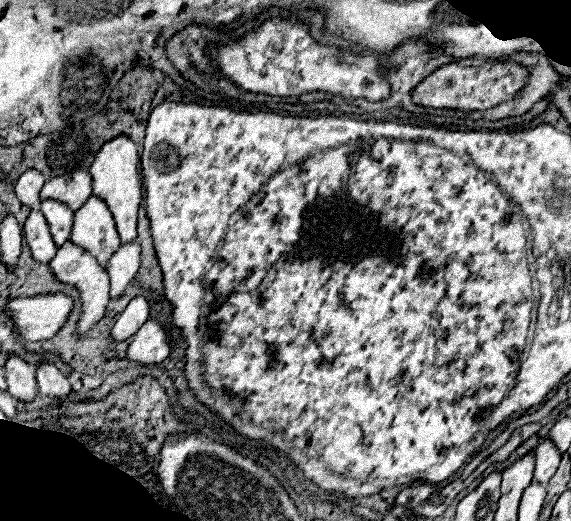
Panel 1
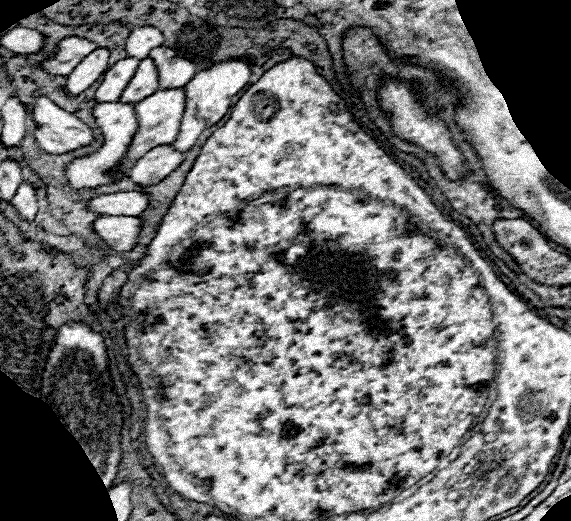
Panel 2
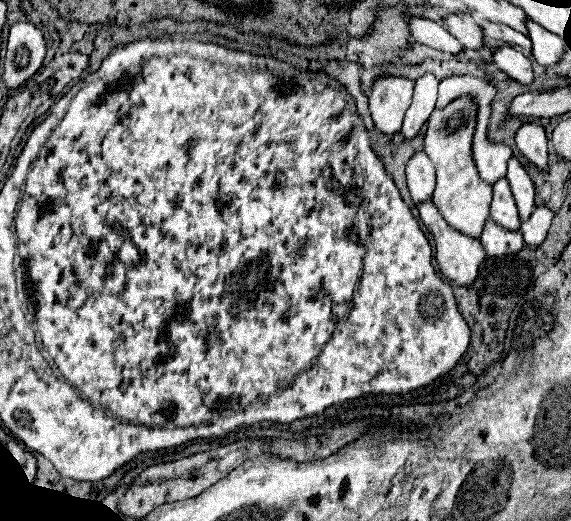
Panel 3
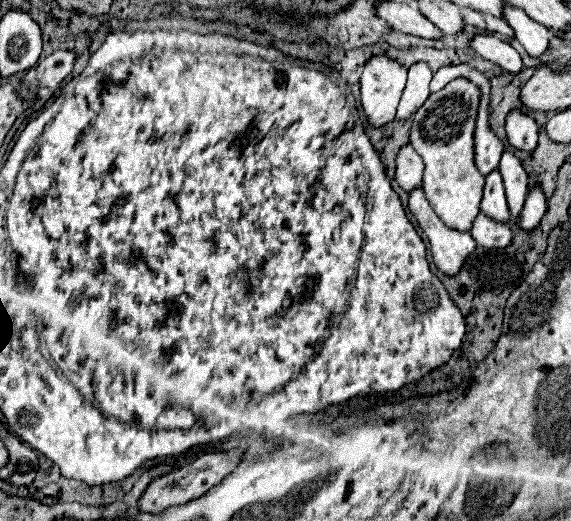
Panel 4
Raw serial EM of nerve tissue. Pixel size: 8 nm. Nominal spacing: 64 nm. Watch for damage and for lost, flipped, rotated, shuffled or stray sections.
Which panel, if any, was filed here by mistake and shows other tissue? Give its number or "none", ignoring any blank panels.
none

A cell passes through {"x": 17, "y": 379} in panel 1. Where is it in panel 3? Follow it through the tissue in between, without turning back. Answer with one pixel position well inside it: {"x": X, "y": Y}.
{"x": 463, "y": 27}

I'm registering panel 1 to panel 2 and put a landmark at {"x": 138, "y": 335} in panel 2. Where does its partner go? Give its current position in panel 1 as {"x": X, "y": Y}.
{"x": 228, "y": 415}

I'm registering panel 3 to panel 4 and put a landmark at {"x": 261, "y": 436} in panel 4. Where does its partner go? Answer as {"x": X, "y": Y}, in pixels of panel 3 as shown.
{"x": 255, "y": 437}

